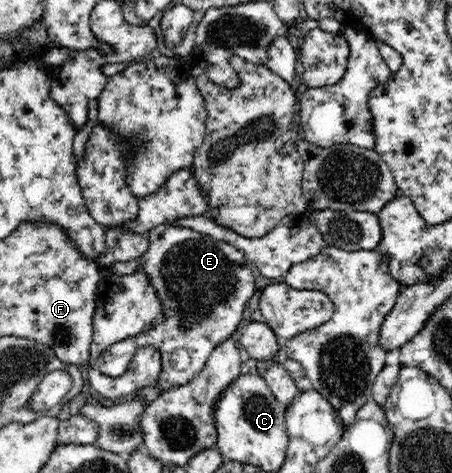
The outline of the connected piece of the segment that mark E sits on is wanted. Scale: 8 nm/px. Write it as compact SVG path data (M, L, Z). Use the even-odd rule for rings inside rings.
M172 224L155 226L145 236L150 246L144 256L134 258L134 260L126 260L126 262L114 262L113 265L107 266L106 272L122 276L134 274L138 270L145 272L153 284L153 290L157 294L157 302L162 308L164 318L158 320L146 332L140 332L134 338L126 338L126 340L110 346L97 359L97 365L103 374L120 377L129 372L128 366L138 350L152 347L162 355L162 374L158 378L157 385L166 393L194 381L210 358L210 354L235 333L243 314L248 311L248 300L252 298L252 294L259 290L254 286L255 273L253 268L248 268L244 251L228 242L216 240L188 227L177 227Z

